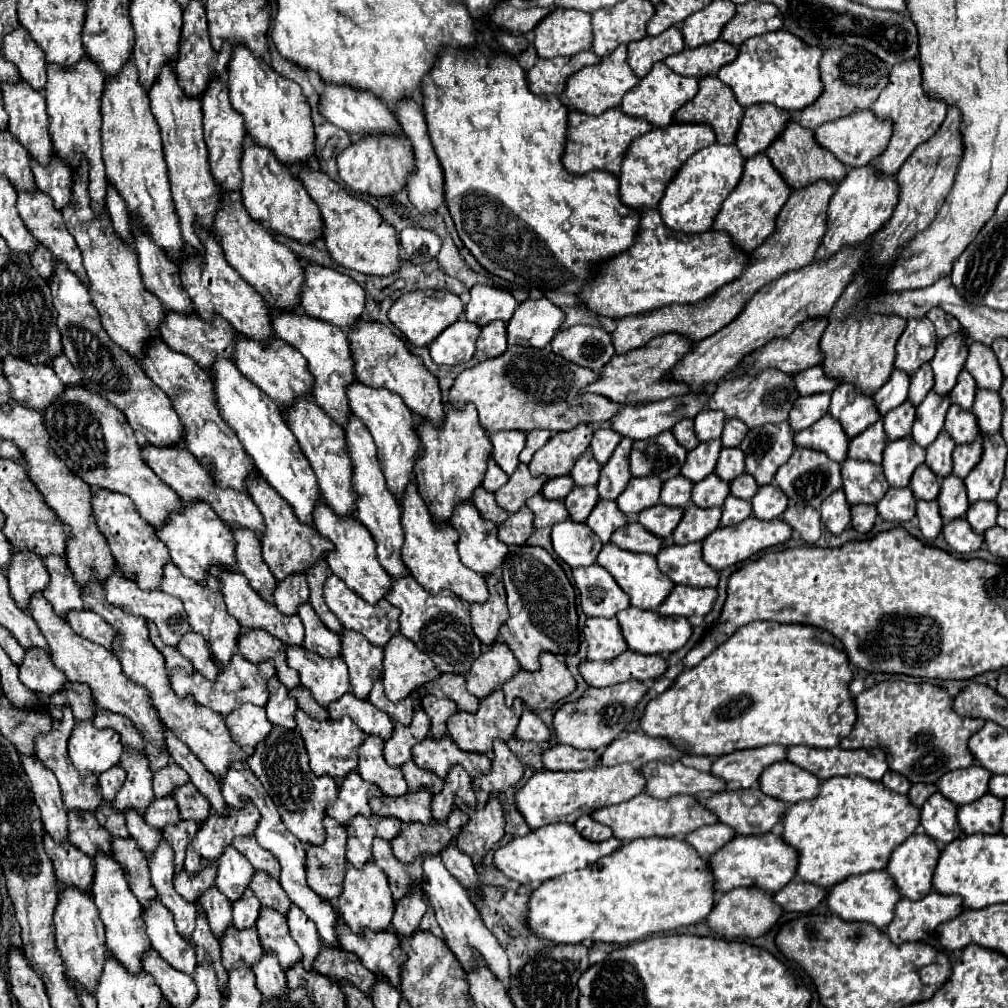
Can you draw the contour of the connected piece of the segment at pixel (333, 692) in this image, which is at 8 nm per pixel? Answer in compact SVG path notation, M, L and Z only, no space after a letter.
M295 644L285 646L285 656L287 656L287 664L299 672L301 684L305 688L309 688L309 692L315 696L315 700L319 700L319 704L327 706L331 700L339 700L339 696L343 696L349 690L347 664L341 656L323 658L317 652L311 652L311 650L307 650L303 646L295 646Z

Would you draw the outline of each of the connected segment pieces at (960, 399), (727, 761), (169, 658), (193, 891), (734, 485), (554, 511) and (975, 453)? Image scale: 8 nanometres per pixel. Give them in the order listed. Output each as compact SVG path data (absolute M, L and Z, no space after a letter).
M963 370L959 374L955 388L949 392L949 400L951 400L951 404L957 404L965 410L971 410L971 404L975 400L975 392L977 392L977 386L975 386L971 374L967 370Z
M777 744L753 750L735 750L727 756L717 756L711 766L711 774L725 780L735 790L751 788L759 780L763 768L785 760L783 752L785 748L779 748Z
M147 622L147 628L149 628L149 640L151 640L151 642L153 642L153 646L155 646L163 656L165 656L167 670L171 670L171 668L175 668L175 666L183 666L185 670L193 672L193 664L191 664L191 660L187 660L185 656L181 656L177 648L173 648L173 646L165 644L165 642L159 638L159 632L157 632L155 624Z
M203 860L203 870L189 874L187 870L179 870L175 872L175 890L189 902L195 902L195 898L199 896L199 892L203 892L203 888L211 886L215 882L215 864L211 864L211 860Z
M741 474L739 478L735 478L731 482L731 494L737 496L737 498L743 498L743 500L751 500L755 496L757 488L759 486L755 484L755 480L751 476L747 476L747 474Z
M541 494L531 496L531 500L527 500L527 508L535 514L535 526L543 528L543 526L553 526L557 522L563 522L569 518L565 506L561 500L545 500Z
M979 440L963 446L955 446L953 450L953 474L965 478L979 462L983 454L983 444Z

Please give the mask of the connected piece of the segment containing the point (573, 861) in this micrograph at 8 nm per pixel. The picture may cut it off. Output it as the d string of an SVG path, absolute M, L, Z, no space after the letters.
M549 824L529 832L527 836L513 838L505 846L501 846L493 854L493 864L501 874L505 874L511 880L539 886L549 878L567 874L571 870L587 868L589 864L595 864L599 858L611 854L619 846L621 846L621 840L615 840L615 838L605 840L603 844L591 844L589 840L583 840L583 836L579 836L571 824Z

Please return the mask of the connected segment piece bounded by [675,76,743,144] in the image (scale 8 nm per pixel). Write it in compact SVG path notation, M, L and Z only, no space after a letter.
M717 76L699 80L699 92L679 108L675 122L703 122L713 126L719 144L733 144L743 106L735 100L731 88Z

